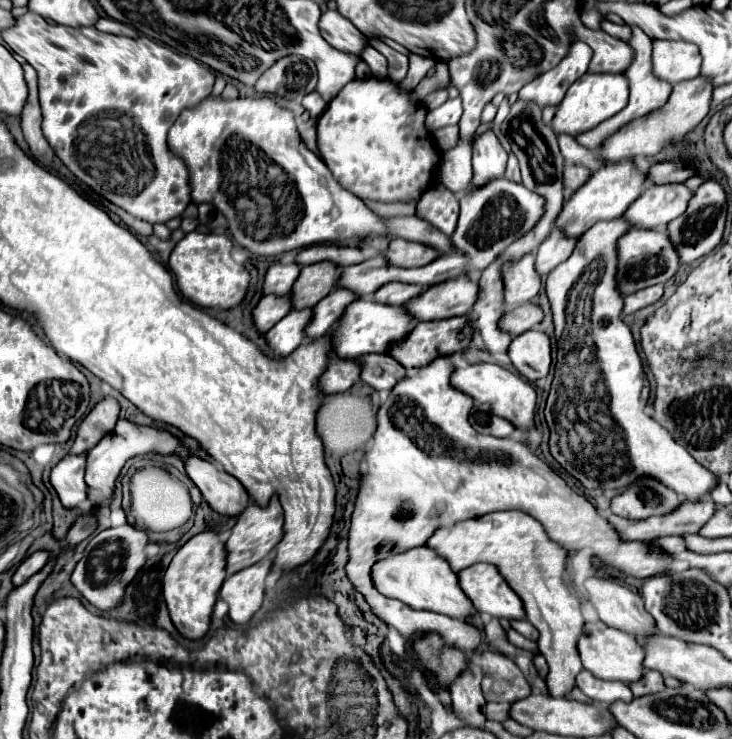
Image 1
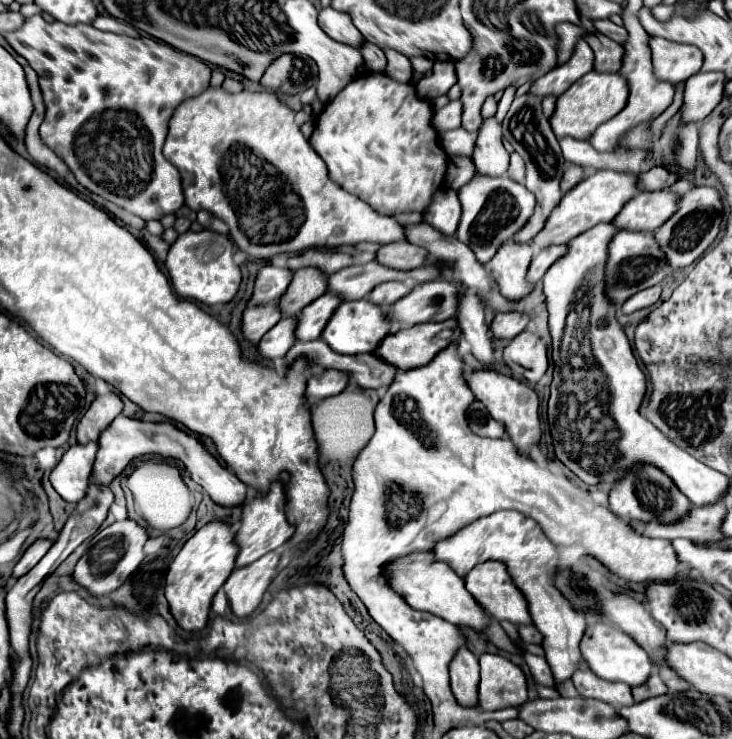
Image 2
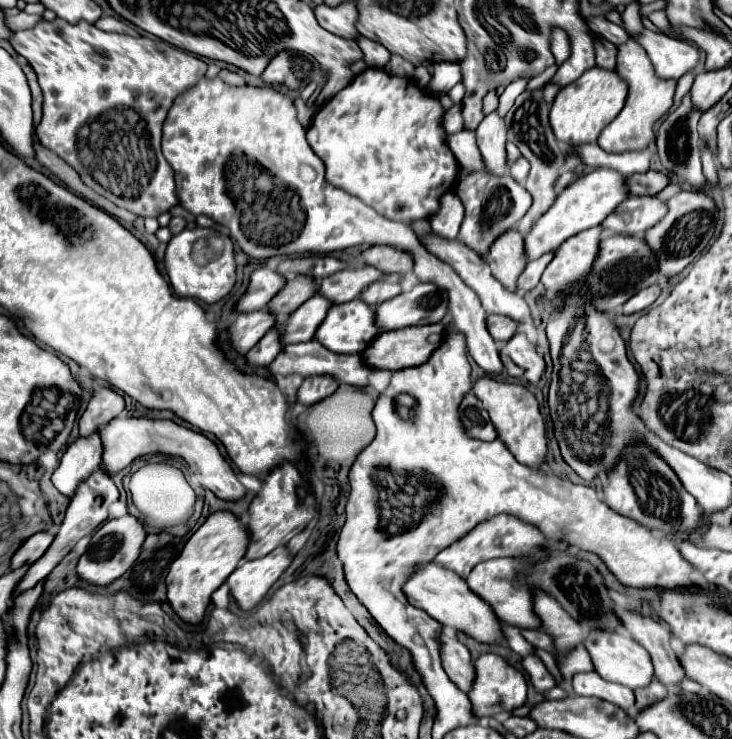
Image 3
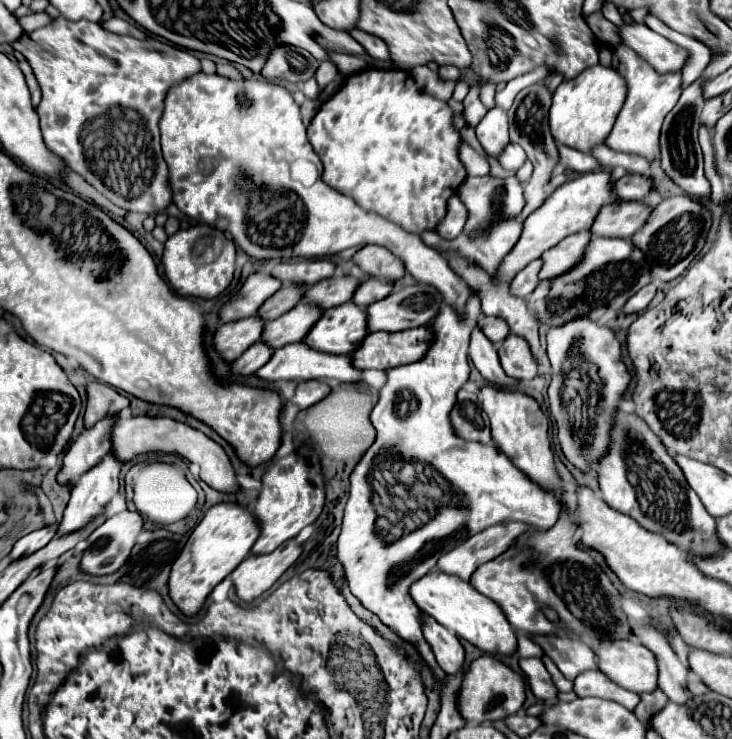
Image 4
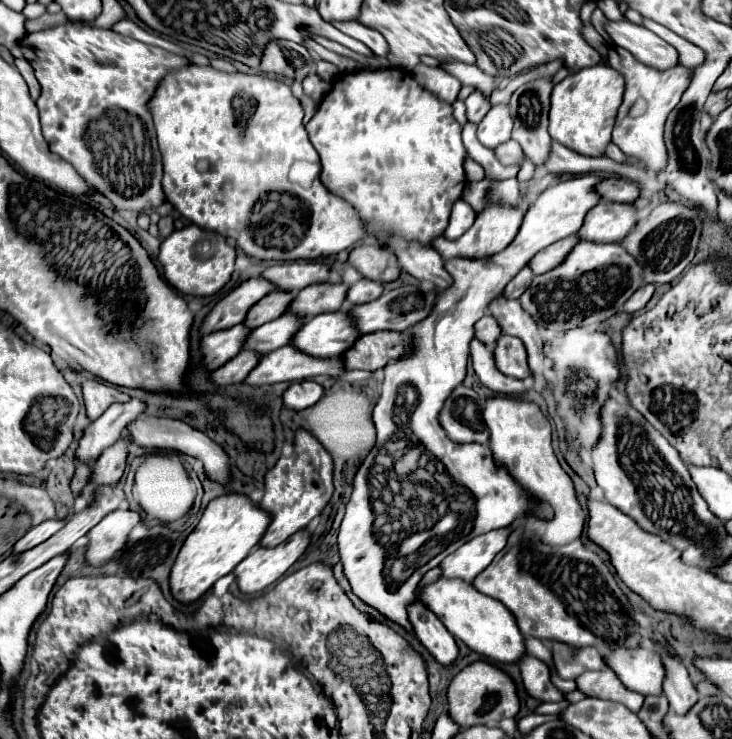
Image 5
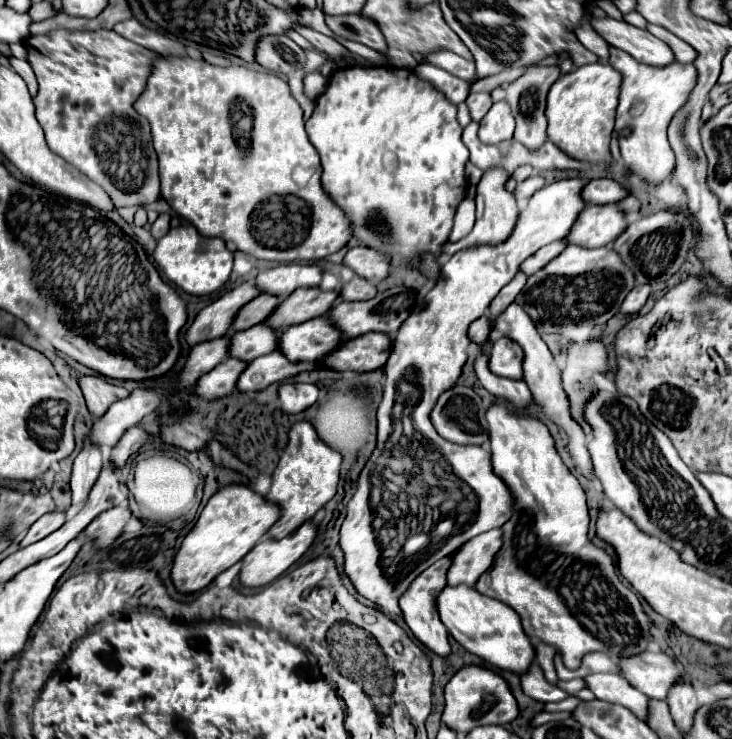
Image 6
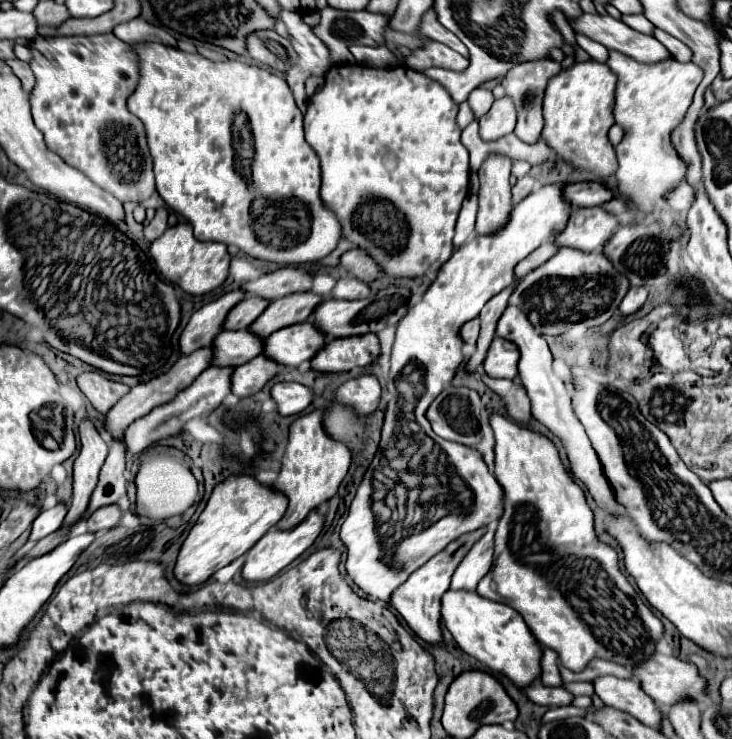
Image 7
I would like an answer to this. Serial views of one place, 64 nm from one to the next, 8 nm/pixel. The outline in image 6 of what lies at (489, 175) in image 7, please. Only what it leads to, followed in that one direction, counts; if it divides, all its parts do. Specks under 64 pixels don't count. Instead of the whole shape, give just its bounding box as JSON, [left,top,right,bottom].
[444,168,518,256]

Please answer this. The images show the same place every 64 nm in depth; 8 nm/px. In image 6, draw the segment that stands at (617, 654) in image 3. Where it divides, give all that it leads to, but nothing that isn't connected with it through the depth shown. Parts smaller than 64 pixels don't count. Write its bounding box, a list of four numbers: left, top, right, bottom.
[618,652,684,700]

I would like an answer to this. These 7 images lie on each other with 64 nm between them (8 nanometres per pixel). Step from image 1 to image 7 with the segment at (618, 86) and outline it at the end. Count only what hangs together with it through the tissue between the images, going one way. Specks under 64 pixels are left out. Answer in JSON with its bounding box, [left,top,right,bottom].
[542,60,618,178]

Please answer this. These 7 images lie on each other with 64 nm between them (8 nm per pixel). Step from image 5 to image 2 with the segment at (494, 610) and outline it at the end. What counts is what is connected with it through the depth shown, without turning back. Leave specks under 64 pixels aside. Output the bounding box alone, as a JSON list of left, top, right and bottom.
[382,552,486,630]

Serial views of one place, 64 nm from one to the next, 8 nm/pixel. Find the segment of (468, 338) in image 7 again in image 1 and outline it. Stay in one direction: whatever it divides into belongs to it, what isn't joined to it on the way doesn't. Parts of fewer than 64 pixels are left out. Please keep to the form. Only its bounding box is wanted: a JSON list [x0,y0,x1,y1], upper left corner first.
[500,304,544,336]

